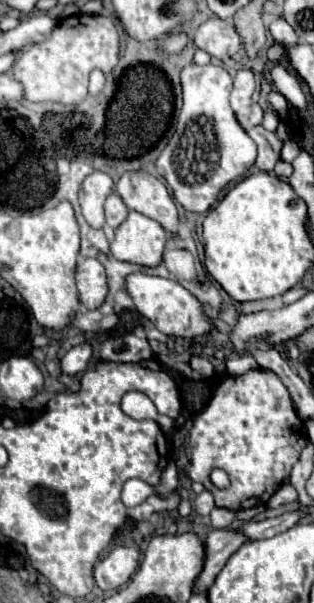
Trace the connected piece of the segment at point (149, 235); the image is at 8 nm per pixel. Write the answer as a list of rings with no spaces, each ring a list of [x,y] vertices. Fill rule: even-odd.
[[[129,210],[129,216],[115,230],[115,238],[111,242],[111,252],[117,260],[141,264],[141,266],[157,266],[161,262],[161,254],[165,250],[167,232],[159,222]]]

